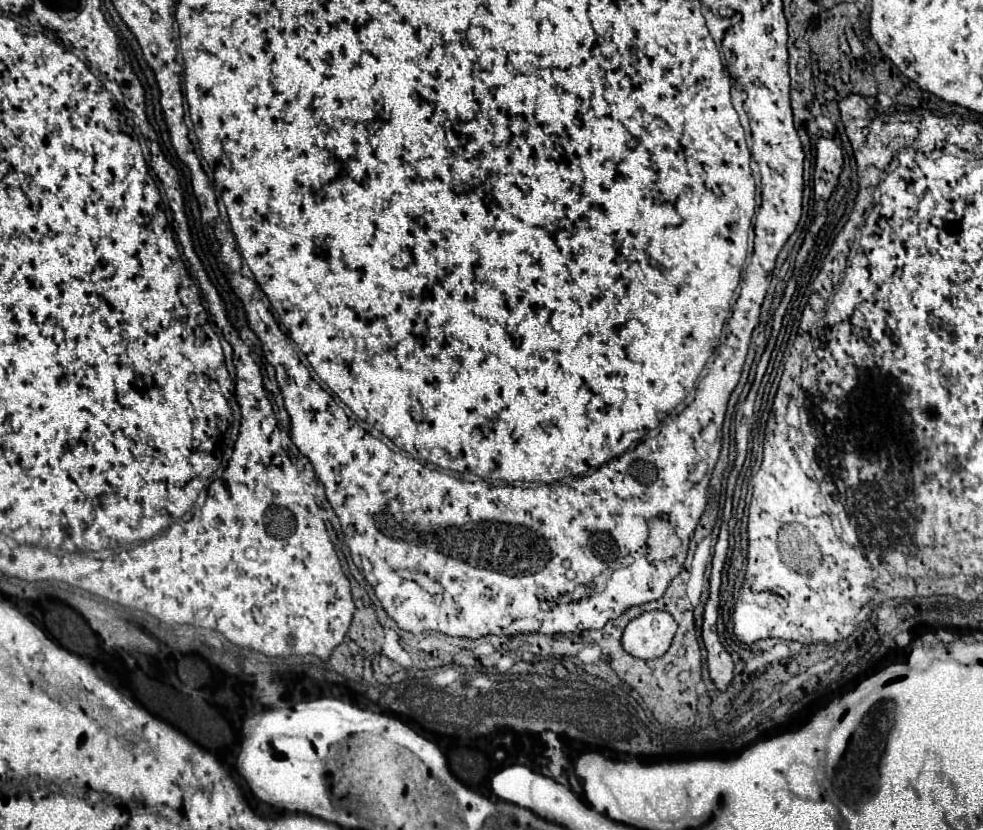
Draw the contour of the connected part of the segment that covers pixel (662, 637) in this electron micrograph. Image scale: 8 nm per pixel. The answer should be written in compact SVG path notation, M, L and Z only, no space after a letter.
M649 611L625 627L621 643L637 659L657 659L667 653L675 631L677 623L667 611Z

